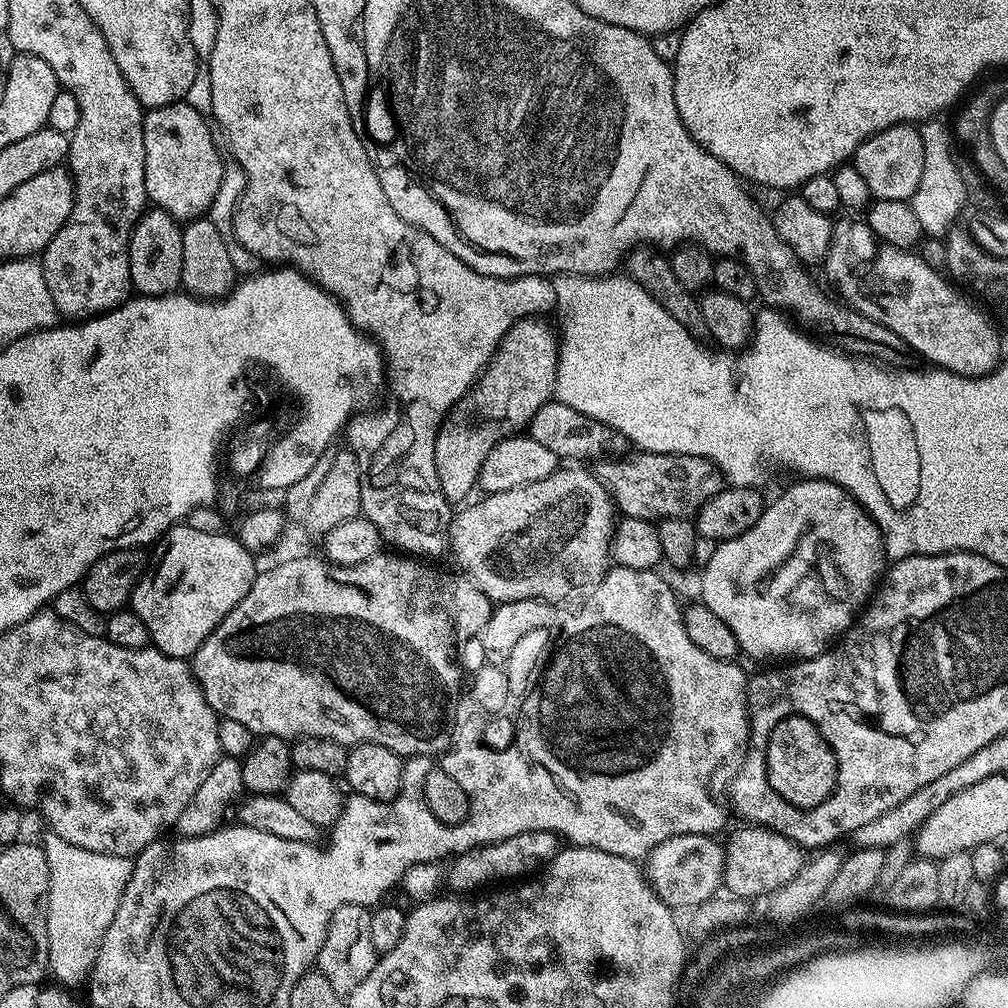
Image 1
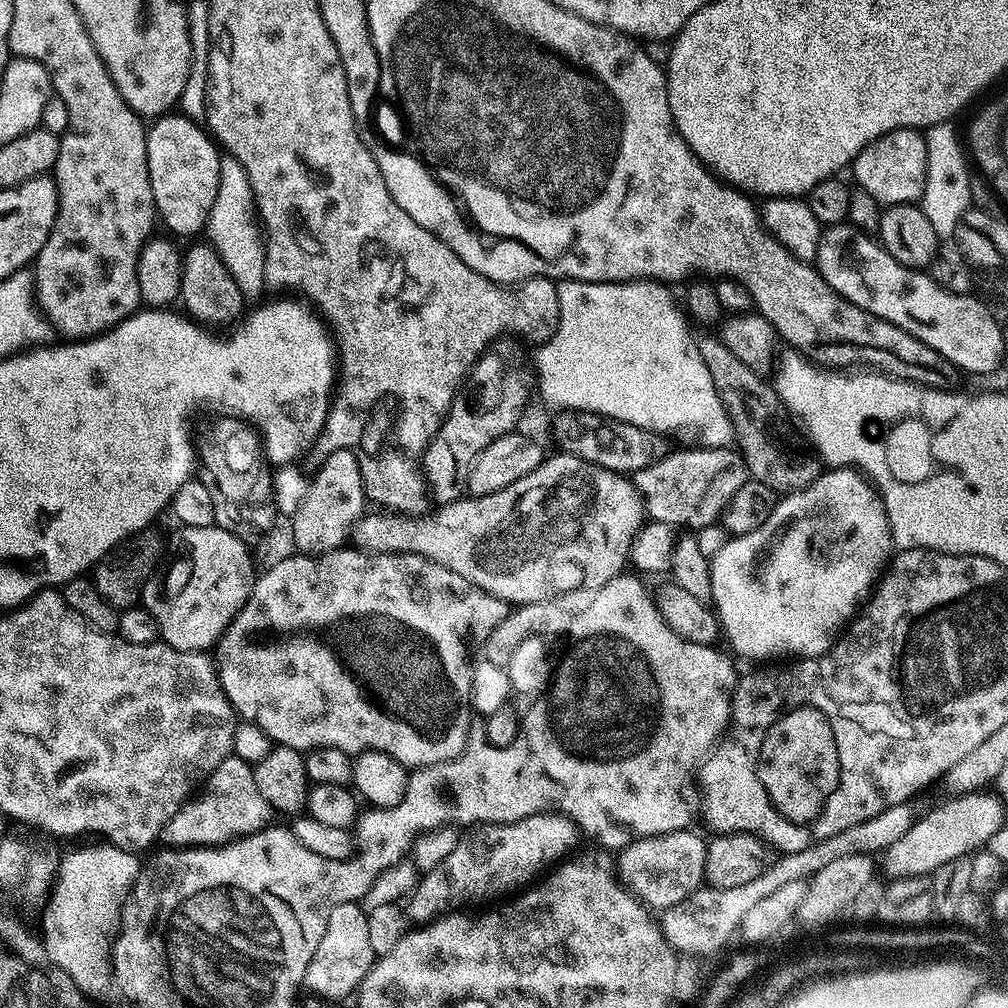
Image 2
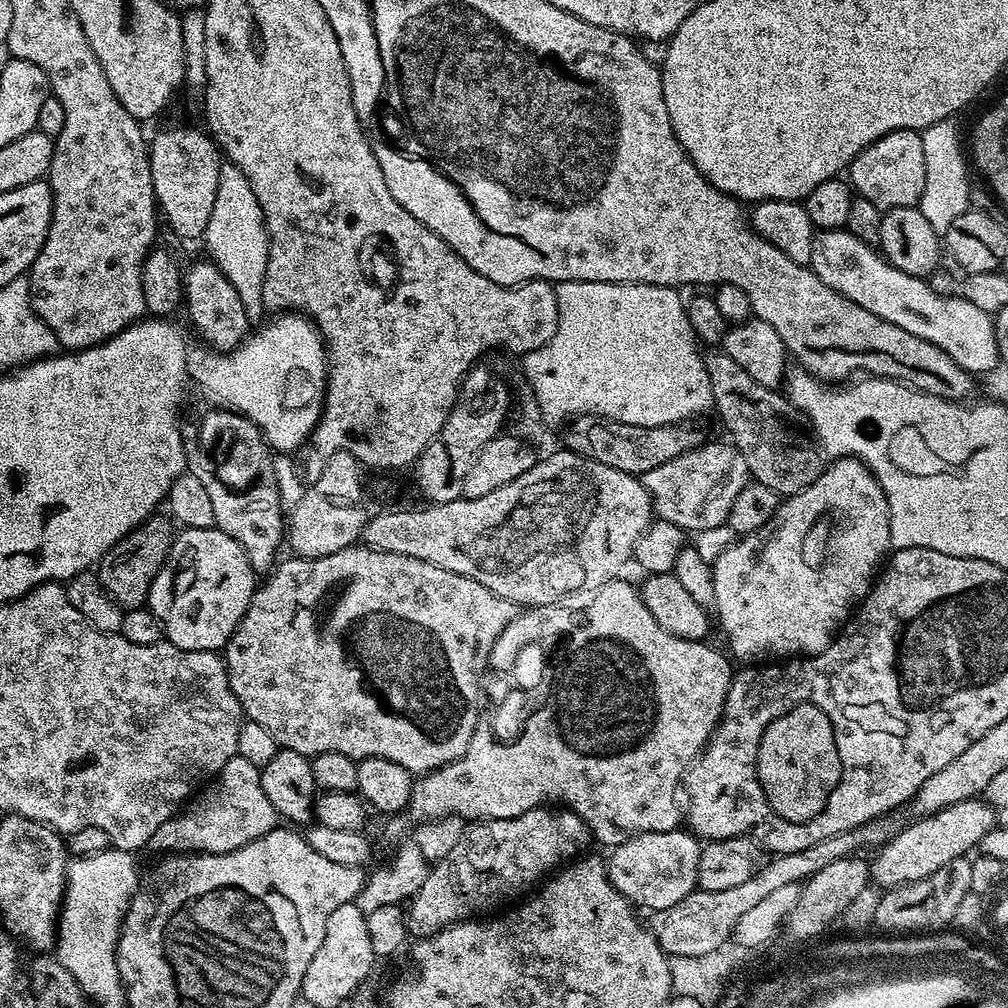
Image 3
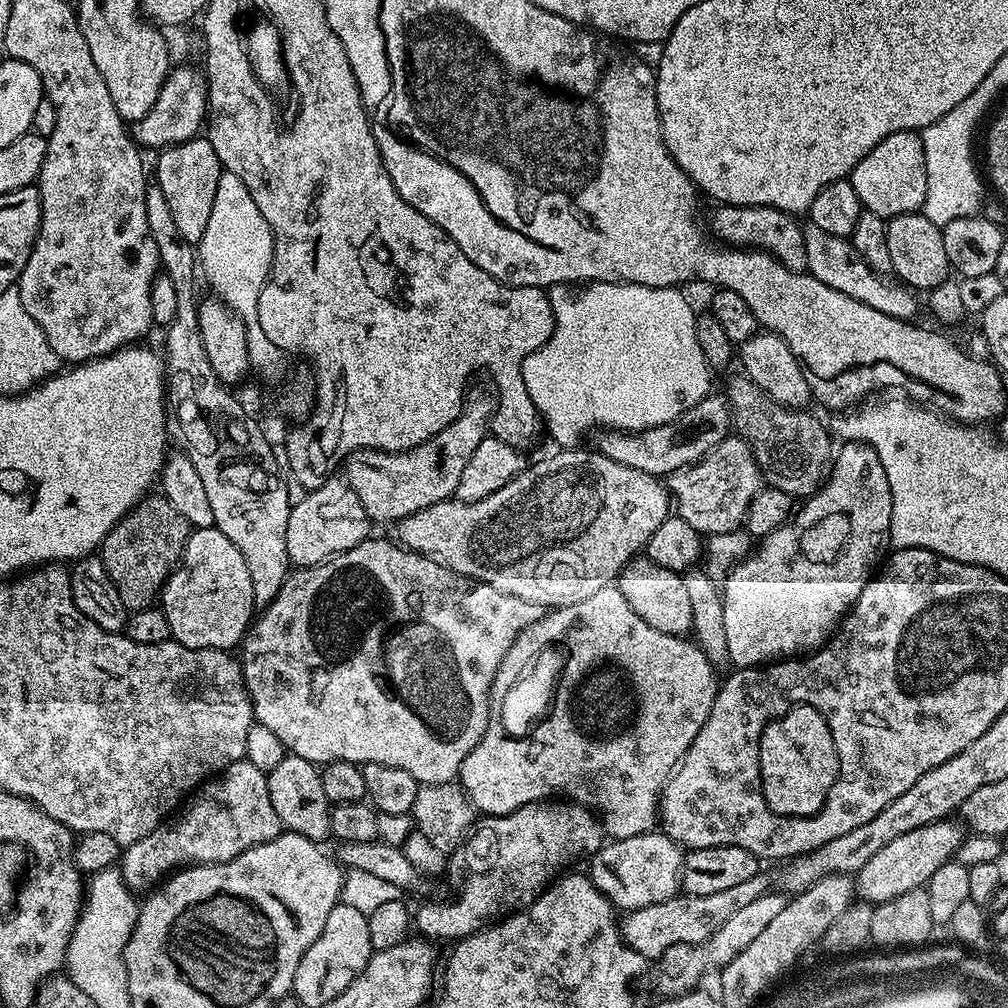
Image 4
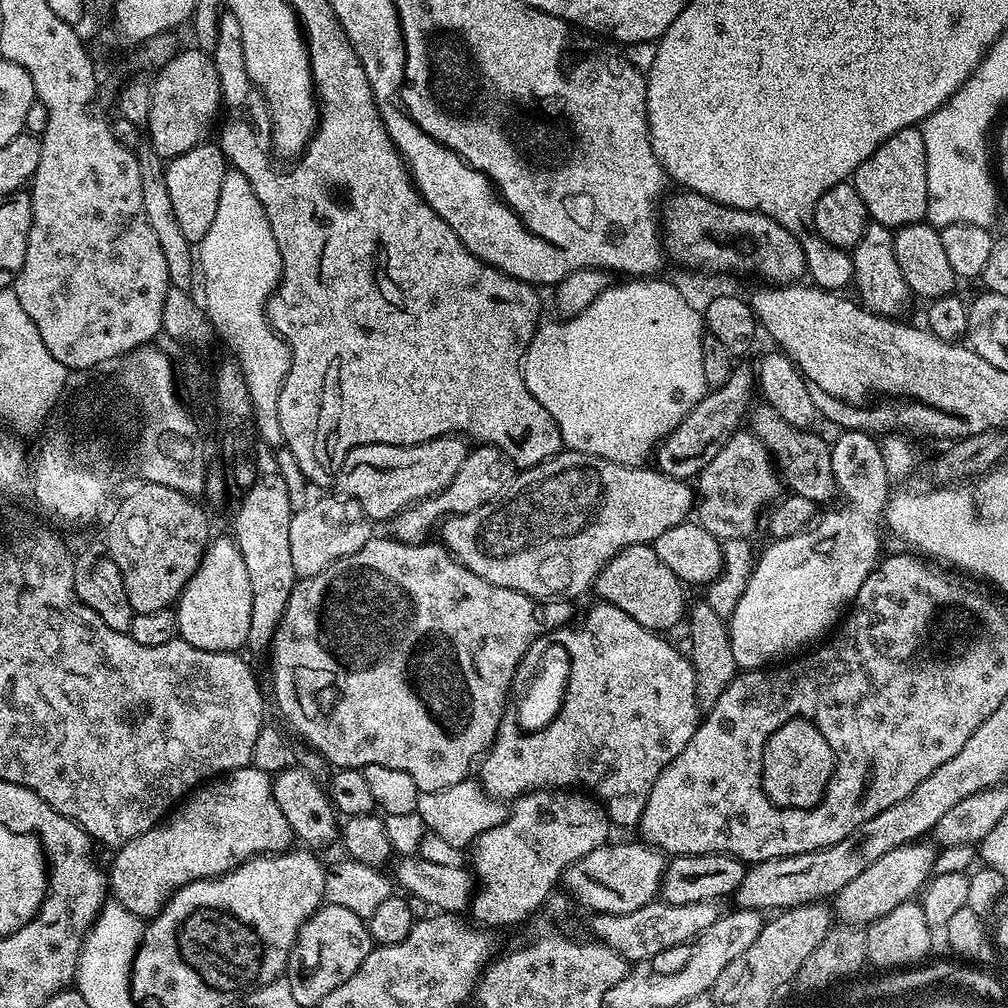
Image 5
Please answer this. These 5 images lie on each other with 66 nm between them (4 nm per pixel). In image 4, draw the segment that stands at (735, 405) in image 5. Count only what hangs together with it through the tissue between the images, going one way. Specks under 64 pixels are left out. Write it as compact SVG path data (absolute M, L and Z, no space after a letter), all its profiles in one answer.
M709 394L678 418L653 428L644 428L641 432L597 431L591 437L591 447L614 462L622 462L622 466L630 466L630 470L642 470L642 474L666 478L671 472L691 468L693 464L706 458L706 454L714 450L714 446L718 446L730 435L731 428L732 415L727 399L723 395Z

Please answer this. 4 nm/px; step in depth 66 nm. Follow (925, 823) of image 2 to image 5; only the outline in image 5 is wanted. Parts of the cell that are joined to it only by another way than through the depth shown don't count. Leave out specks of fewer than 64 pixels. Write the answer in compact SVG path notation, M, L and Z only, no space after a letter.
M928 842L903 844L890 850L890 854L882 854L882 858L874 862L874 866L866 866L866 870L862 870L862 874L858 874L854 882L849 882L836 893L835 915L840 918L851 918L856 922L871 922L882 918L882 914L890 914L894 906L902 906L902 902L913 899L933 875L932 867L936 861L937 849L931 843L924 843Z

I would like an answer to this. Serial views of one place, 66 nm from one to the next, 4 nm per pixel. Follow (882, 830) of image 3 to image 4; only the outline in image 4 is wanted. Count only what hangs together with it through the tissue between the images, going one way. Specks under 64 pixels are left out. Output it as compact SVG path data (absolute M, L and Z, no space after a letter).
M758 874L754 878L746 878L739 886L734 886L730 890L722 890L719 894L698 894L689 896L687 894L677 894L669 898L666 902L658 902L654 906L645 908L633 908L627 913L628 916L619 921L620 934L624 938L624 943L645 956L645 958L658 958L670 946L679 944L707 944L708 939L742 906L754 902L754 898L765 895L769 891L768 880L764 874Z

